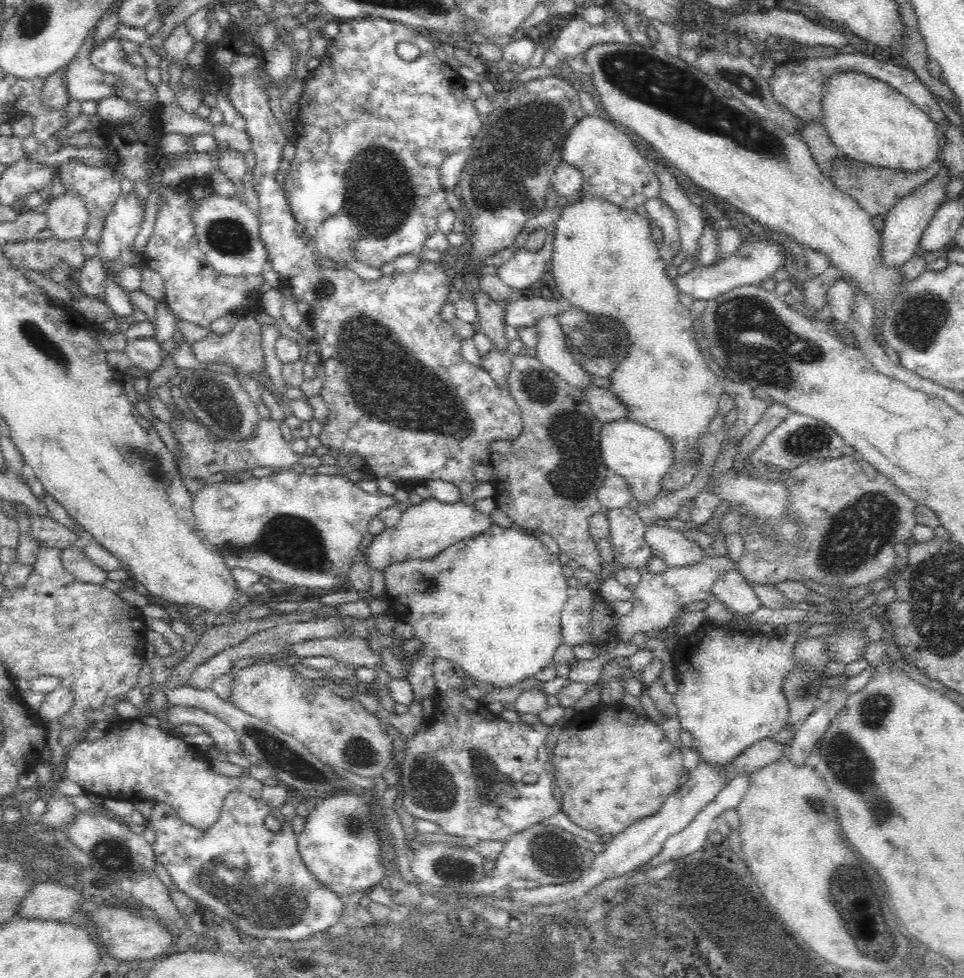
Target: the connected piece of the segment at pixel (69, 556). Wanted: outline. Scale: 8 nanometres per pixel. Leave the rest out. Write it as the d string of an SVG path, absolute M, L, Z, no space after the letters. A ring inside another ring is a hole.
M81 544L61 549L62 565L70 575L79 582L102 585L107 574L102 568L88 560L82 551Z

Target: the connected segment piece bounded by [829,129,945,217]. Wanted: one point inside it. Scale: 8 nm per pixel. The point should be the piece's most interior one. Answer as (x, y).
(876, 190)

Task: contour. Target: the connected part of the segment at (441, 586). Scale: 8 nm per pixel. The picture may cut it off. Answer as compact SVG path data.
M492 524L482 534L468 540L455 542L434 558L398 562L398 564L388 566L383 574L386 593L382 599L387 603L388 612L391 613L395 621L410 623L414 630L413 636L422 641L423 644L423 655L419 656L417 661L412 662L411 667L407 669L406 679L412 687L416 701L422 700L428 703L434 694L433 664L436 659L450 660L454 666L460 666L470 682L478 680L478 682L486 682L492 687L496 686L496 688L506 688L532 678L532 676L535 677L537 672L546 668L548 664L554 663L552 657L556 648L561 645L561 612L572 591L566 584L566 577L562 575L563 571L558 554L547 551L544 544L529 531L522 530L517 526L502 528Z

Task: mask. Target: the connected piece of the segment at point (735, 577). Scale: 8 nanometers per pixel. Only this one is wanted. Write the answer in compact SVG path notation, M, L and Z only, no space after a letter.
M732 568L726 574L720 575L711 586L711 590L728 611L738 613L740 617L752 614L756 609L762 607L760 599L744 577L740 576L737 568Z

